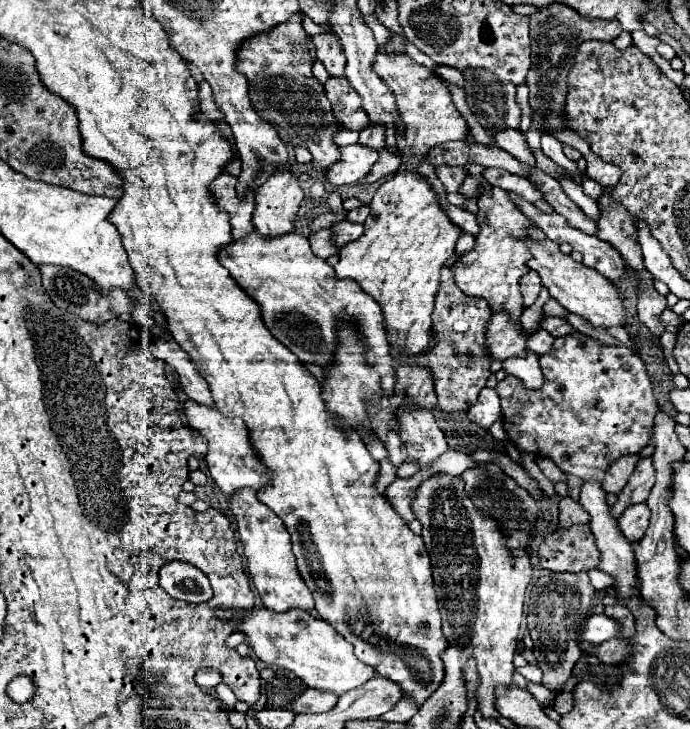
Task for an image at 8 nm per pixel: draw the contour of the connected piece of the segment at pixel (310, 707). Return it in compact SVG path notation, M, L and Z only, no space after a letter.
M307 689L303 695L293 699L293 711L295 713L323 713L335 707L335 703L337 703L337 695Z

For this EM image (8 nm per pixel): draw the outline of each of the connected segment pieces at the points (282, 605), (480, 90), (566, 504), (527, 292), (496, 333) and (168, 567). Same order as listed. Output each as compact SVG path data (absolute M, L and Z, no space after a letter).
M243 489L239 495L231 497L229 503L231 503L231 511L237 519L239 537L243 543L245 557L247 557L247 571L249 571L253 585L257 587L257 593L263 599L265 607L275 613L289 611L289 609L311 611L315 607L315 599L313 599L313 593L303 583L303 577L297 571L295 557L291 553L289 533L283 527L283 521L273 511L269 511L269 507L265 503L261 503L257 499L257 491Z
M489 71L465 73L467 79L467 103L477 121L487 131L497 133L501 129L519 129L519 107L515 103L515 87L511 83L499 83Z
M563 497L559 503L559 527L571 527L577 523L589 523L589 513L579 501Z
M529 271L527 275L523 275L523 279L521 279L521 295L523 295L523 303L525 303L523 307L529 307L535 303L539 289L541 289L541 279L535 271Z
M507 311L493 313L487 325L487 349L495 359L525 357L529 337L531 333L527 333L521 323L515 323Z
M185 561L165 563L159 571L159 585L173 599L187 603L205 603L211 599L211 587L205 573Z

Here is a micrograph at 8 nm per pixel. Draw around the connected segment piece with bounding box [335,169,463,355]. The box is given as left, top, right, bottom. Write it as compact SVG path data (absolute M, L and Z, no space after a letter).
M399 169L389 181L385 181L375 197L369 203L369 217L365 219L363 235L355 241L349 241L339 251L339 263L335 265L337 277L353 279L361 285L365 293L371 293L373 299L381 305L385 327L387 327L387 339L393 347L391 355L397 355L397 351L403 347L411 353L423 351L431 341L431 311L433 311L433 299L439 289L439 269L455 257L455 245L457 239L463 235L463 229L457 227L447 211L441 207L439 197L433 189L433 185L423 177L417 169Z

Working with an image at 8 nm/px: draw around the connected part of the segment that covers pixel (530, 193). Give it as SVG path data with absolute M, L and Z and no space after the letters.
M483 169L483 177L485 177L487 183L503 187L507 191L513 191L513 193L517 193L519 197L523 197L529 203L537 203L537 201L545 199L545 195L535 187L535 183L531 183L525 177L513 175L509 171L503 171L503 169Z

